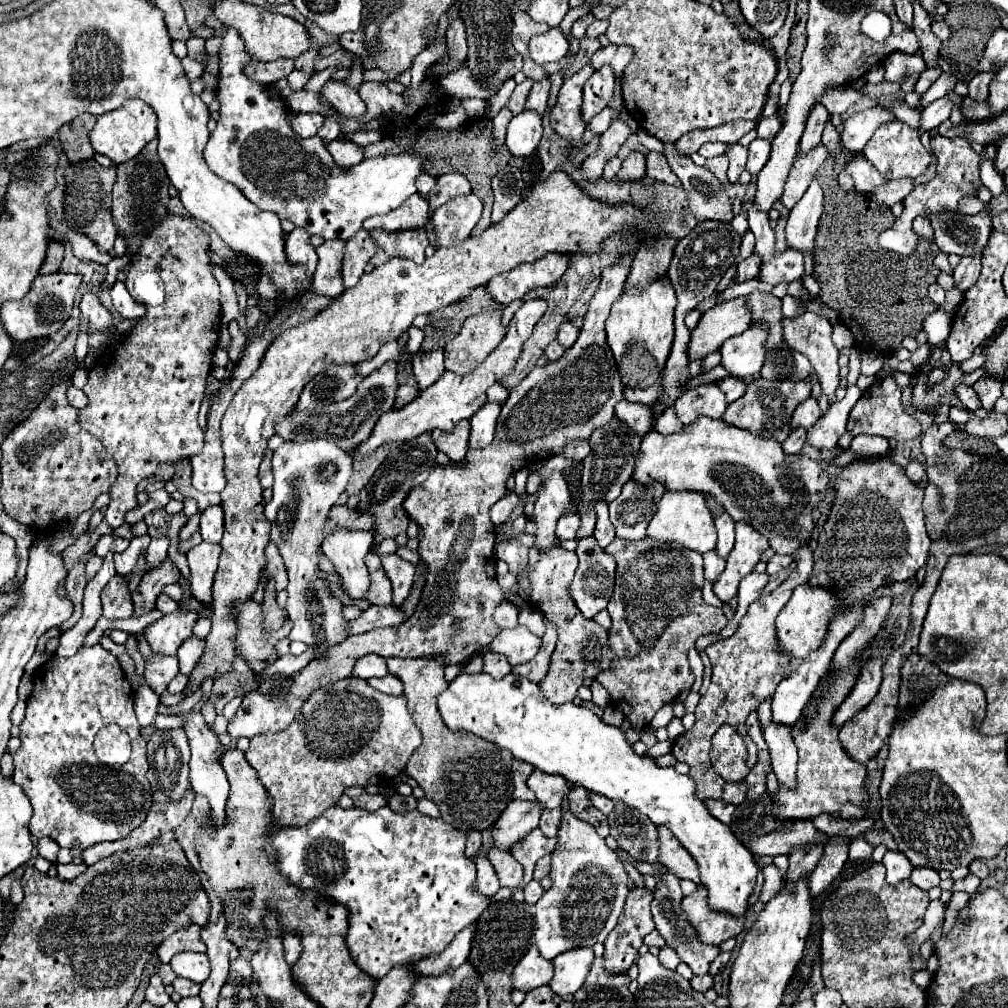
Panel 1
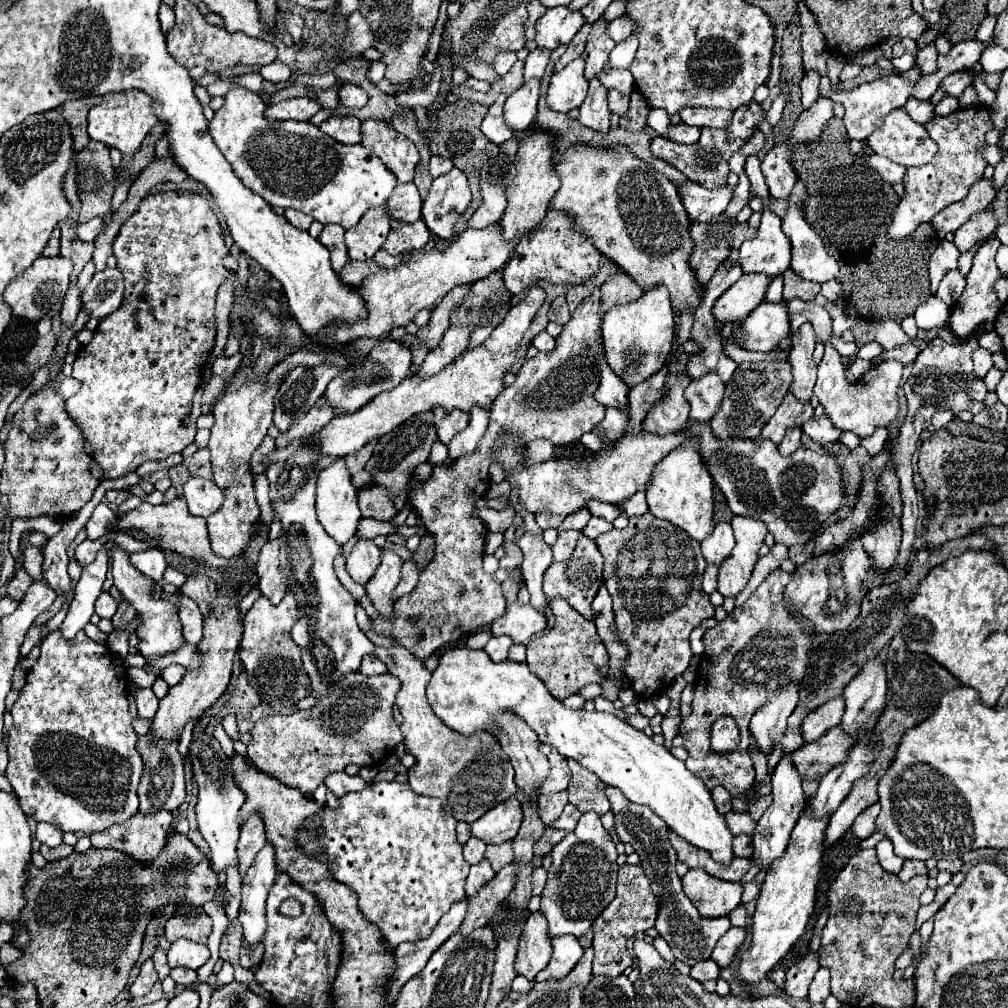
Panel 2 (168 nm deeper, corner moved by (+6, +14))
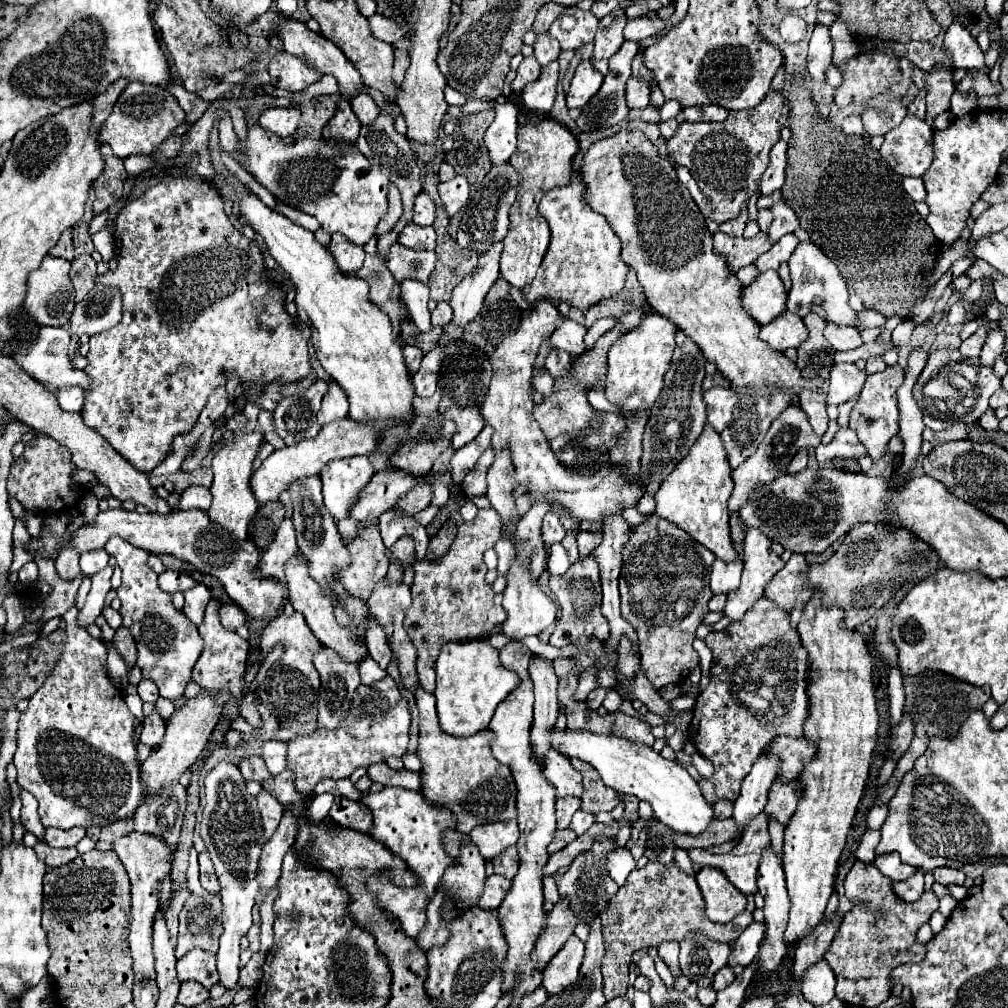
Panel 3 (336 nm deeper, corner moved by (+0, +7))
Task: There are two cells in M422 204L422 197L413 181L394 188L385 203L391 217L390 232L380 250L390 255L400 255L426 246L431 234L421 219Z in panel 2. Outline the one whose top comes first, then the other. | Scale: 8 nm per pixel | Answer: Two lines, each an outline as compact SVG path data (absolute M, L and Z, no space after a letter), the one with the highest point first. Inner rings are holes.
M413 182L398 184L392 196L387 199L387 213L393 219L406 223L415 223L422 218L423 200L418 192L417 185Z
M391 218L390 232L380 250L390 255L400 255L414 249L423 249L430 236L428 226L421 218L415 223Z

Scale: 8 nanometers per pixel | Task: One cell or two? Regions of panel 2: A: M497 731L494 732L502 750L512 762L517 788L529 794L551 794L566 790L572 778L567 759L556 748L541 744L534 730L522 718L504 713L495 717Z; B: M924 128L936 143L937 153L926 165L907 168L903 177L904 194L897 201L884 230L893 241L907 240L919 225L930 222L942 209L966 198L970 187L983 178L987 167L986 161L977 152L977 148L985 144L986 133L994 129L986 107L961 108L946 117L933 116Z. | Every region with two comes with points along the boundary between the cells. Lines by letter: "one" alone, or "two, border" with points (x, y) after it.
A: two, border (541, 744), (538, 748), (547, 759), (548, 773), (539, 784), (539, 793)
B: one

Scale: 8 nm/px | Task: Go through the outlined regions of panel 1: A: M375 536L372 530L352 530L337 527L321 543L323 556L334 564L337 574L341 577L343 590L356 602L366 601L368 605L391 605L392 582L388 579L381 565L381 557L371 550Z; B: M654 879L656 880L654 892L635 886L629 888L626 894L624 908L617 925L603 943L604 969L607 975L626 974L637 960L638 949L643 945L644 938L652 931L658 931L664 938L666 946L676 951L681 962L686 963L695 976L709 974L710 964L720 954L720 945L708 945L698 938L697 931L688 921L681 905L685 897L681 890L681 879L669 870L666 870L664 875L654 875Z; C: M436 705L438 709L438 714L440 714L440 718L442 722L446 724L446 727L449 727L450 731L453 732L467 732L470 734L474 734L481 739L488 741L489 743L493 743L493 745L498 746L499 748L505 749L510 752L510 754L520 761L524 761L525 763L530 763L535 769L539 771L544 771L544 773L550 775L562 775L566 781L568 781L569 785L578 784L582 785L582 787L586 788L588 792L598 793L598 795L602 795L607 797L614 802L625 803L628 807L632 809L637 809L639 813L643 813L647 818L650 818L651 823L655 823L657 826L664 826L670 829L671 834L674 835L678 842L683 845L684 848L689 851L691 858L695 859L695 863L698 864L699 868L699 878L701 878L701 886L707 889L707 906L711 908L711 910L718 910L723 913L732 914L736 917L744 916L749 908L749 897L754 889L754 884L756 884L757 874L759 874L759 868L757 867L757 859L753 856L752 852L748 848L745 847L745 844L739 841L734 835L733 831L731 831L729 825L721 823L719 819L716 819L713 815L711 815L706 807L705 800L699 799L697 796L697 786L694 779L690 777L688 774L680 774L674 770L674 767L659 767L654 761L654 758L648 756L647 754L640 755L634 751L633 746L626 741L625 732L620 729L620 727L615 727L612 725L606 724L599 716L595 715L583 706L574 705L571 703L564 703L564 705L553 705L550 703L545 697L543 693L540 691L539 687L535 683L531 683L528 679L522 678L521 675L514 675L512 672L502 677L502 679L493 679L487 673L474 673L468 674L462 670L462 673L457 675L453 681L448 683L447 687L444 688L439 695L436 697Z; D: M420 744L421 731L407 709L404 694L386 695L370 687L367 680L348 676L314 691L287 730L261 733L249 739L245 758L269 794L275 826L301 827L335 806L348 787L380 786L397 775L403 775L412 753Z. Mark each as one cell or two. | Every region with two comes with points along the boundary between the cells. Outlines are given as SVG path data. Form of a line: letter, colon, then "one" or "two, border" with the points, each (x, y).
A: two, border (371, 550), (364, 557), (368, 574), (365, 600)
B: two, border (653, 892), (650, 912), (655, 930)
C: one
D: one

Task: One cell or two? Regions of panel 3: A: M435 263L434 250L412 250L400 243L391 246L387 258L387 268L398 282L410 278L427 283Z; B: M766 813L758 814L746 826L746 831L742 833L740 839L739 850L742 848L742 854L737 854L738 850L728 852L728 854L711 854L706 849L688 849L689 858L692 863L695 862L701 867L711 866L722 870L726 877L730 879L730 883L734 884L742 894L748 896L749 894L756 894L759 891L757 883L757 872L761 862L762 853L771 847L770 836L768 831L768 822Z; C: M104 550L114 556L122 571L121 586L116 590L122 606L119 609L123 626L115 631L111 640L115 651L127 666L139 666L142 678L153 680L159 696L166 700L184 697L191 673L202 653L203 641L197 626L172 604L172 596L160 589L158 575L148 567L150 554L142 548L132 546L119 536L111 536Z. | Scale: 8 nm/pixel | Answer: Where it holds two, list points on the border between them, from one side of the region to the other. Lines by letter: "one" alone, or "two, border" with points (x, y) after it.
A: one
B: one
C: two, border (123, 626), (129, 631), (136, 648), (135, 664)

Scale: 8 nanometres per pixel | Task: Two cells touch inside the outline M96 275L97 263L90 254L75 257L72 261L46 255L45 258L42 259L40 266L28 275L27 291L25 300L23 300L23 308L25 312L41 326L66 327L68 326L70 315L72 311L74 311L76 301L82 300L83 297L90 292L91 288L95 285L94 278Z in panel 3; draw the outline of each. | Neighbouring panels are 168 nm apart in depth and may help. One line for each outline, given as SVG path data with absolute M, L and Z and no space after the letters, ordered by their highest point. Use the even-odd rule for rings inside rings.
M90 254L75 257L71 261L70 280L75 289L75 299L80 301L90 292L95 285L94 278L97 275L97 263Z
M46 255L36 270L30 272L23 308L41 326L66 327L76 305L75 289L70 280L71 261Z

